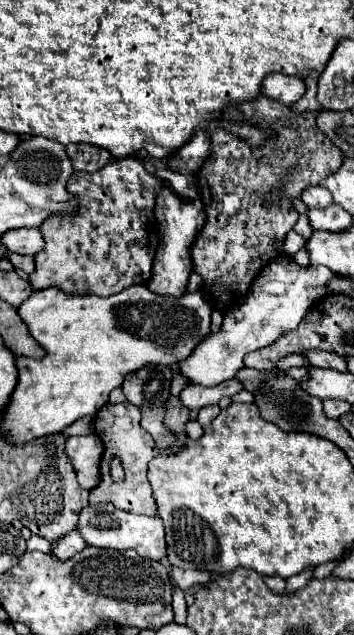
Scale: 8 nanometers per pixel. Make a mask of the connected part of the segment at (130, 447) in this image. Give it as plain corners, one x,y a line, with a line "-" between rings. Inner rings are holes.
122,402
122,404
106,404
104,408
100,408
100,412
94,418
94,428
96,434
102,438
104,442
104,456
102,456
102,480
100,484
90,492
90,504
92,506
100,506
104,502
112,502
116,508
128,510
132,514
148,514
154,516
156,514
156,502
146,478
148,472
148,462
156,456
160,456
164,450
156,448
152,436
148,436
148,432
144,432
144,428
140,426
140,410
134,404
-
120,458
120,464
124,468
124,480
122,482
114,482
110,476
110,460

